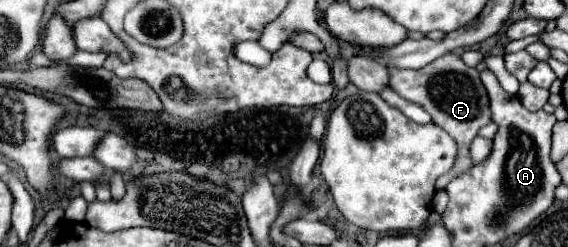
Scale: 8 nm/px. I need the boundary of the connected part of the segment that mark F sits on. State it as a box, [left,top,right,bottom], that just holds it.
[389,53,491,189]

